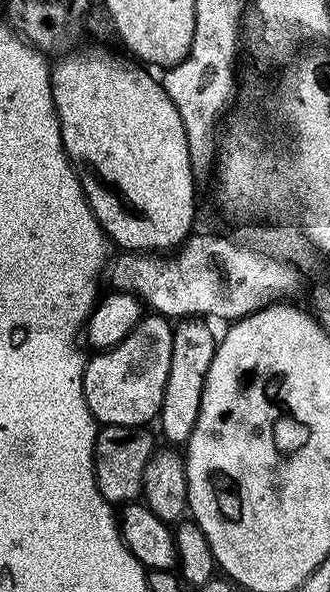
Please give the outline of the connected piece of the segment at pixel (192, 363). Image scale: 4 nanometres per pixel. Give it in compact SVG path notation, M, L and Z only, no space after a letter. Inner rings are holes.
M191 317L174 327L172 369L168 373L168 385L164 387L164 401L157 417L157 422L162 423L162 431L170 442L167 444L185 444L196 429L196 421L200 417L200 401L204 397L204 381L212 365L216 346L216 335L210 332L209 325L201 318Z

